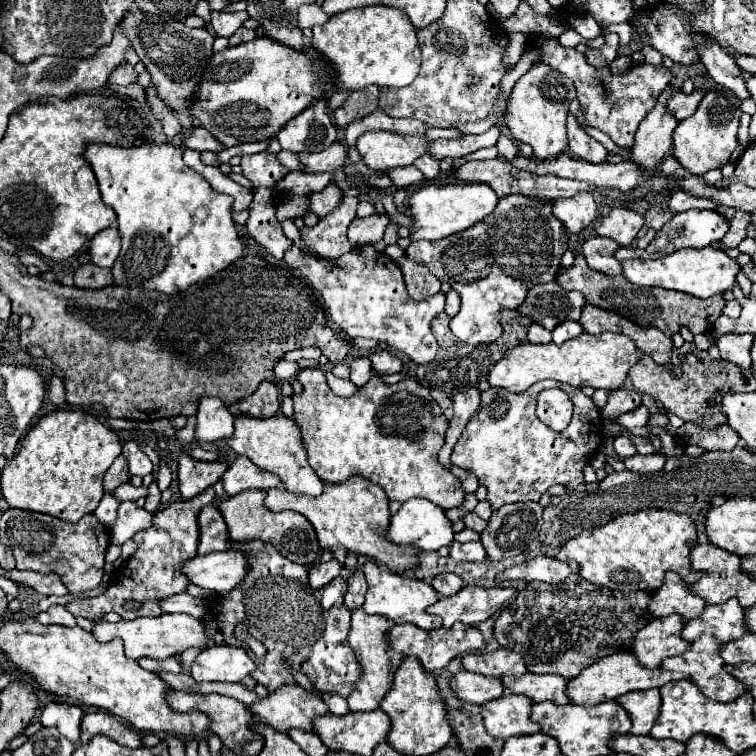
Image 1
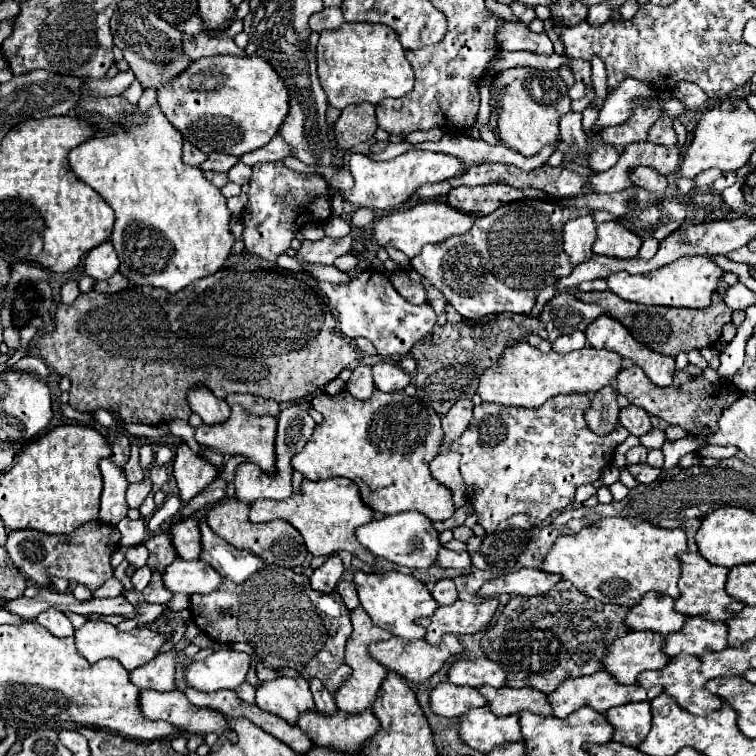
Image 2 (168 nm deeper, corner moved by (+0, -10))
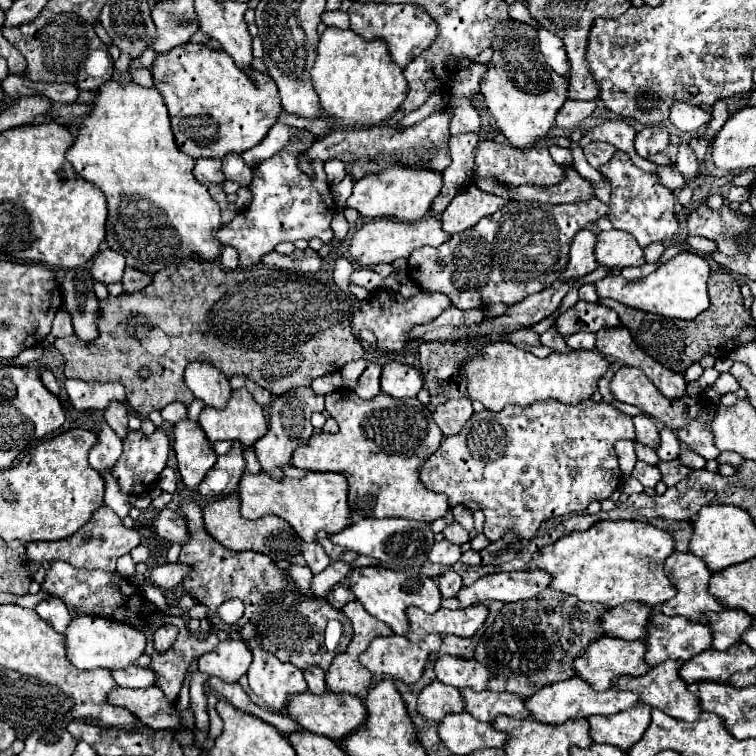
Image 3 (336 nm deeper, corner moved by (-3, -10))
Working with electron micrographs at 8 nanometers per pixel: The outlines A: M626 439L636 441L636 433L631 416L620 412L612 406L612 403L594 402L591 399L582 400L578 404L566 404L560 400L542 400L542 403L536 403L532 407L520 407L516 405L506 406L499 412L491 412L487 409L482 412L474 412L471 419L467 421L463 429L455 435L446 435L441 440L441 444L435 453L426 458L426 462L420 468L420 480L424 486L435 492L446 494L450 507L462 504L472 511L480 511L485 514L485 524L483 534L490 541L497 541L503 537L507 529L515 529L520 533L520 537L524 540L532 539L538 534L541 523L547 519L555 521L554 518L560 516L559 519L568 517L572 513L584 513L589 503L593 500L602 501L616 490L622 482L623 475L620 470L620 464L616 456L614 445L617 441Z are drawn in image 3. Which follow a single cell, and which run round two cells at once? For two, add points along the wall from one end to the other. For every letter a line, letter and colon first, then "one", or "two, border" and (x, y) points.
A: one

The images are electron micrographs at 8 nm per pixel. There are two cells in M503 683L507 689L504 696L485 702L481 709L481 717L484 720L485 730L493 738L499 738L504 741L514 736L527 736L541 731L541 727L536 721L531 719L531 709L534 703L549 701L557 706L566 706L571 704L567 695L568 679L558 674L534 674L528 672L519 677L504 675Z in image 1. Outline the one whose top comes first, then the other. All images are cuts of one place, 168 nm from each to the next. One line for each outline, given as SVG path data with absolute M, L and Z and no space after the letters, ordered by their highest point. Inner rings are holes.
M528 672L519 677L504 675L502 680L507 691L513 694L524 694L535 703L549 701L557 706L571 704L567 695L569 680L558 674Z
M510 691L497 700L485 702L481 709L485 730L493 738L504 741L514 736L527 736L541 731L536 721L531 719L534 703L524 694L513 694Z

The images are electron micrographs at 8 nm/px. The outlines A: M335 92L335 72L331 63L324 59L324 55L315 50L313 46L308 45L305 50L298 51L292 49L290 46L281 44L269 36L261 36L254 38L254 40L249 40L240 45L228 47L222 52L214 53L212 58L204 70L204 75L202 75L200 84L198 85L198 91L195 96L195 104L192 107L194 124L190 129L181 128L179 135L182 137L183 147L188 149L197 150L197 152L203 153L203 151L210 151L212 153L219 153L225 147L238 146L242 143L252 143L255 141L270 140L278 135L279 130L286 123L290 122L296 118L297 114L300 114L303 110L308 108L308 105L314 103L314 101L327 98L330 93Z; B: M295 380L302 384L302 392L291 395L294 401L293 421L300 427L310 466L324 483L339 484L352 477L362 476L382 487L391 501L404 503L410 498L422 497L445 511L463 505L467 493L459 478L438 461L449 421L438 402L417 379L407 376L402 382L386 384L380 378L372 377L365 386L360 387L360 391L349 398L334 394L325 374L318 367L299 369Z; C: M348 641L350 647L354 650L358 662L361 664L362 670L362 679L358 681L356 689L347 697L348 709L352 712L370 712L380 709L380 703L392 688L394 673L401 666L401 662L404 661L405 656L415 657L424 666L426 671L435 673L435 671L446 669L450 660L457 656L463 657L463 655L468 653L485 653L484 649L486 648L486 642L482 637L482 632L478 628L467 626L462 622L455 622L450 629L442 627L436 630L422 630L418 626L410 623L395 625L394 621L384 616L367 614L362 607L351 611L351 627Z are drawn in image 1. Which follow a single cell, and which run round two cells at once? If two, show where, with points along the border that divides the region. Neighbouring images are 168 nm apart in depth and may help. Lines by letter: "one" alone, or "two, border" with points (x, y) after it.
A: two, border (194, 124), (198, 123), (204, 127), (224, 147)
B: one
C: two, border (394, 624), (386, 634), (387, 640), (394, 649), (404, 656)

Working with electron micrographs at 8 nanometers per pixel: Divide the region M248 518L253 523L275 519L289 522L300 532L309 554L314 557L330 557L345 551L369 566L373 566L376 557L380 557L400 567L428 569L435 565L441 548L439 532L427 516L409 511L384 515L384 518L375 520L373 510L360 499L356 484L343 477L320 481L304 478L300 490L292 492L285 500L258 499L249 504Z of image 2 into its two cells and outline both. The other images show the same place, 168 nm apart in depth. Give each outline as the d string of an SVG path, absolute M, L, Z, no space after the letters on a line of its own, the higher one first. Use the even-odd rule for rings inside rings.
M333 477L327 480L304 478L298 492L292 492L285 500L258 499L249 504L249 520L253 523L281 519L300 532L309 554L314 557L330 557L341 551L350 552L366 565L375 564L375 556L356 540L355 530L370 523L373 510L360 499L359 491L349 478Z
M416 511L384 515L384 518L379 520L372 519L370 523L356 528L355 536L356 540L375 558L385 558L400 567L409 569L422 570L435 565L439 548L441 548L438 541L439 532L434 529L433 522Z

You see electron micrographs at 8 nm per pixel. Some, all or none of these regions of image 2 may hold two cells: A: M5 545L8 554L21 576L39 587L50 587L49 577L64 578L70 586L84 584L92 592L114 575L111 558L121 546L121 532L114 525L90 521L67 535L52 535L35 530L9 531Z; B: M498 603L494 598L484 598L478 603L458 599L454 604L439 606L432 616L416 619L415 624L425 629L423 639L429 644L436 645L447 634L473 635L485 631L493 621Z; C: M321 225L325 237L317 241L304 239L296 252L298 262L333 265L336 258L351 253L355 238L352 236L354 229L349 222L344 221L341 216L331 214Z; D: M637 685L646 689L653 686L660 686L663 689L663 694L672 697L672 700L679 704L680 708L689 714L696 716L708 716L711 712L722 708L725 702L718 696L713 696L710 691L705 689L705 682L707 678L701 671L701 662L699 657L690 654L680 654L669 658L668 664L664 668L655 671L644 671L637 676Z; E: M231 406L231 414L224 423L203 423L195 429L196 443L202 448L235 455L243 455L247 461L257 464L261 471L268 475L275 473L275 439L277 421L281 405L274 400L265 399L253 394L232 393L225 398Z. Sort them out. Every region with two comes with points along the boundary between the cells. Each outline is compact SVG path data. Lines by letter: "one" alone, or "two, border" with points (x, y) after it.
A: one
B: one
C: two, border (351, 234), (334, 239), (330, 236), (325, 237)
D: one
E: two, border (231, 407), (237, 403), (252, 414), (266, 414), (275, 417)

